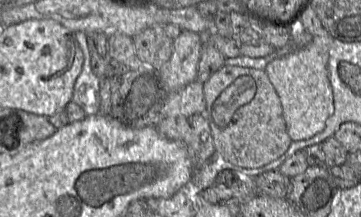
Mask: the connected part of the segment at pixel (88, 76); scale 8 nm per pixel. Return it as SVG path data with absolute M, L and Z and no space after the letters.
M75 31L74 37L83 54L82 70L76 79L72 102L82 108L87 115L100 113L99 77L92 71L91 54L87 46L86 33Z

